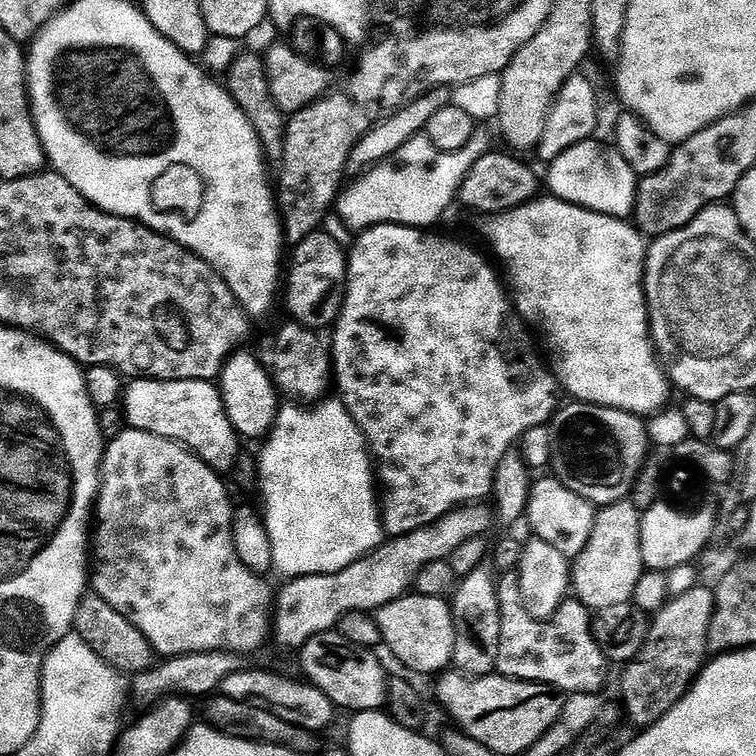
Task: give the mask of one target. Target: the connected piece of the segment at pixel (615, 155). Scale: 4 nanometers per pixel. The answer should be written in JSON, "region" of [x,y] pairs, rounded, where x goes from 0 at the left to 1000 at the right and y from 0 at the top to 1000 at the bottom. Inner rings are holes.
{"region":[[[788,183],[771,185],[746,201],[746,214],[751,217],[746,217],[749,222],[738,220],[738,228],[749,235],[749,225],[767,222],[767,228],[762,228],[765,265],[762,265],[762,238],[757,241],[746,265],[750,270],[779,275],[780,279],[798,286],[811,286],[813,291],[829,292],[841,279],[843,230],[839,225],[833,225],[828,209],[823,209],[823,204],[808,189],[792,190],[791,185]]]}

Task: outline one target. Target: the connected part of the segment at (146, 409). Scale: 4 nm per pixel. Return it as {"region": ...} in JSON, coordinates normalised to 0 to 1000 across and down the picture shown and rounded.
{"region":[[[180,500],[173,505],[176,508],[171,513],[168,509],[161,519],[161,544],[169,566],[181,566],[228,582],[231,587],[242,587],[255,603],[274,611],[284,624],[306,626],[310,611],[319,601],[320,582],[299,548],[296,529],[284,507],[274,503],[204,503],[200,500]]]}

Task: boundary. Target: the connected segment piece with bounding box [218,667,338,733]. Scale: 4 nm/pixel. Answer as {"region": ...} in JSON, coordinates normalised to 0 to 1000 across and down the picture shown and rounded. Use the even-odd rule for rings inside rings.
{"region":[[[324,882],[316,889],[304,892],[294,901],[288,911],[290,919],[310,923],[315,929],[325,929],[331,934],[341,934],[341,939],[357,939],[362,950],[374,950],[378,955],[389,955],[389,960],[399,960],[411,968],[427,970],[444,952],[447,938],[444,930],[426,913],[414,905],[380,905],[365,889],[348,889],[344,884]],[[381,926],[392,926],[392,937]]]}

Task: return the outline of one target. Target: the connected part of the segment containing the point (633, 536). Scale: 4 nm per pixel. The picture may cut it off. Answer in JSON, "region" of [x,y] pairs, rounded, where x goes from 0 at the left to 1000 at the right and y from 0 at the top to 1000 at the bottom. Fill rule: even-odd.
{"region":[[[831,659],[798,668],[790,676],[780,717],[775,717],[775,722],[754,746],[755,782],[761,792],[774,799],[778,806],[823,802],[835,795],[839,775],[854,754],[847,710],[848,681],[848,673],[839,671]]]}

